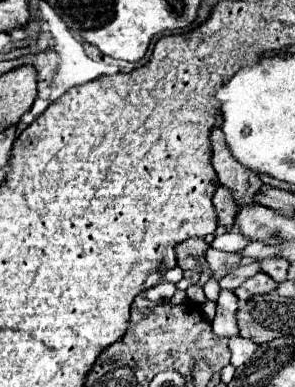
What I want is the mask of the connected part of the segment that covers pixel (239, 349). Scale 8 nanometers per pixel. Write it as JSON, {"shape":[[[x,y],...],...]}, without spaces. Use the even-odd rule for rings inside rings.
{"shape":[[[231,337],[229,339],[230,345],[230,363],[234,367],[240,367],[243,363],[247,363],[249,357],[253,355],[253,351],[257,349],[257,345],[247,338]]]}

